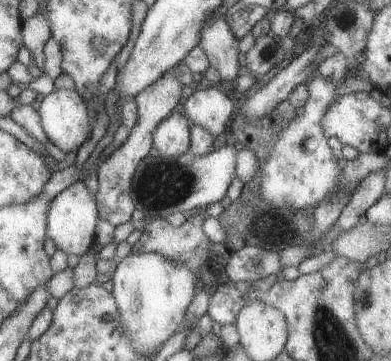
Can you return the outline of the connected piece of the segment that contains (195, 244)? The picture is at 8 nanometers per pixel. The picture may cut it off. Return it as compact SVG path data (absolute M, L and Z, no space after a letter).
M200 213L196 217L191 217L185 223L180 226L175 226L169 221L169 218L155 218L148 219L145 230L142 231L143 235L139 237L139 241L132 247L133 254L145 254L148 252L154 252L162 254L168 259L183 263L190 271L193 271L196 275L196 283L198 289L204 289L207 292L211 292L209 288L206 288L201 284L199 278L199 269L202 264L206 264L209 261L209 249L213 244L207 235L203 232L202 224L204 223L203 213Z

